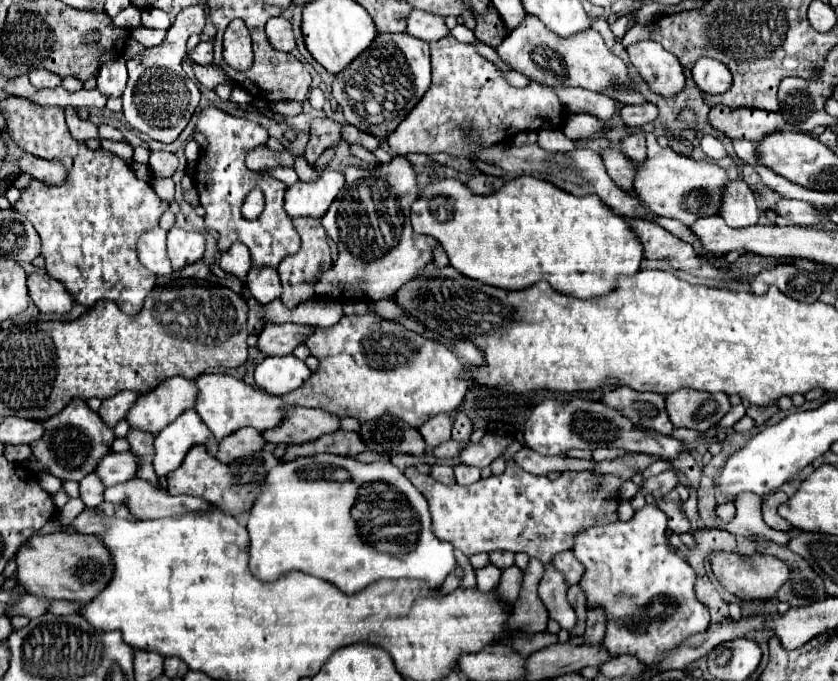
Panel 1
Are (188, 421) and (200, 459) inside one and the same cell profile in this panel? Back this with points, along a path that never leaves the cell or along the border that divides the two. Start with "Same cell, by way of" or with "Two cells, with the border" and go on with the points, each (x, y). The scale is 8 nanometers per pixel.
Two cells, with the border (166, 476), (171, 471), (176, 471), (179, 468), (191, 447), (204, 445), (209, 455), (216, 456)

